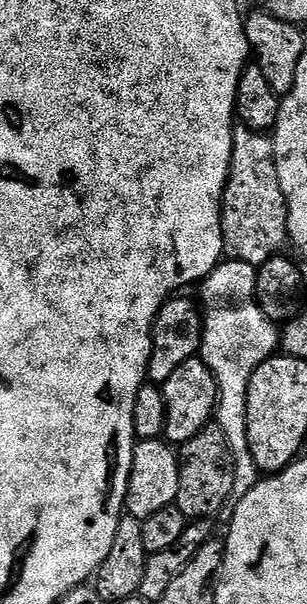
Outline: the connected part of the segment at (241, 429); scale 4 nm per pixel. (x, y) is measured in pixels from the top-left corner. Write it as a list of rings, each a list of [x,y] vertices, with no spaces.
[[[224,259],[200,285],[203,325],[199,356],[216,378],[218,401],[214,414],[216,425],[223,428],[232,449],[235,482],[231,496],[217,515],[218,523],[227,526],[235,516],[235,508],[244,496],[257,486],[261,471],[254,461],[247,434],[247,389],[255,369],[272,357],[280,345],[280,329],[263,312],[257,300],[258,267],[245,261]]]

